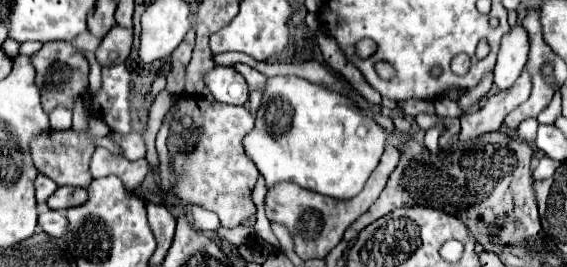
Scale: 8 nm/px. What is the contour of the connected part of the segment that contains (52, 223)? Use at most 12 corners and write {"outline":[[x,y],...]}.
{"outline":[[41,210],[39,226],[53,238],[67,232],[65,212]]}

